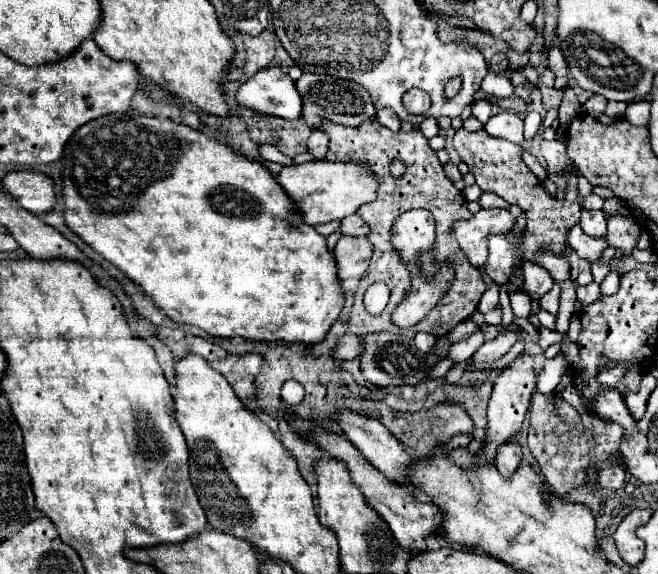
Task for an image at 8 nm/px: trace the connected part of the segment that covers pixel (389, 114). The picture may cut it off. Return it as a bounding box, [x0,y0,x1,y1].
[376,109,400,129]

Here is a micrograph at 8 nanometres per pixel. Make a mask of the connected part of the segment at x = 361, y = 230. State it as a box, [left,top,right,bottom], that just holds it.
[340,215,368,237]

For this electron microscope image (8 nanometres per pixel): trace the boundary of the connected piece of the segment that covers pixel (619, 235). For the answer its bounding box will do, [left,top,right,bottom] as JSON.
[606,215,640,255]

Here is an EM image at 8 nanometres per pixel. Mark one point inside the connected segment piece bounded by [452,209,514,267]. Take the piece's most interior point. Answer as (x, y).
(471, 234)

